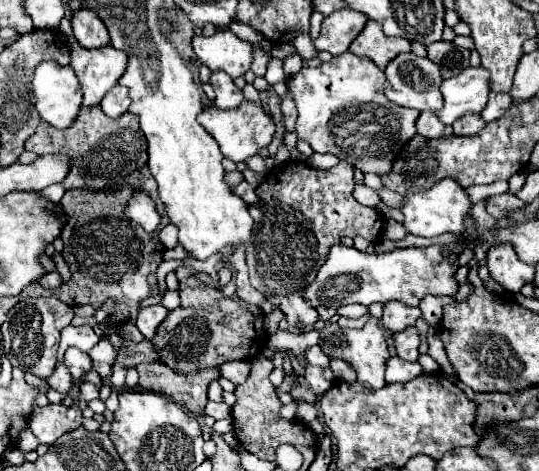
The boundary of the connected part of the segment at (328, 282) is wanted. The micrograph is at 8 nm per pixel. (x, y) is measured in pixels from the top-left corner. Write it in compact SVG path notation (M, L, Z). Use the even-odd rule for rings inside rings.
M337 243L329 251L329 257L319 269L315 281L307 287L305 301L309 301L313 309L319 305L343 307L349 303L369 307L371 303L387 303L391 301L389 297L397 297L393 301L401 301L405 305L419 305L425 295L455 295L459 289L453 279L457 267L457 255L445 257L441 245L395 249L391 253L363 253L355 247Z

